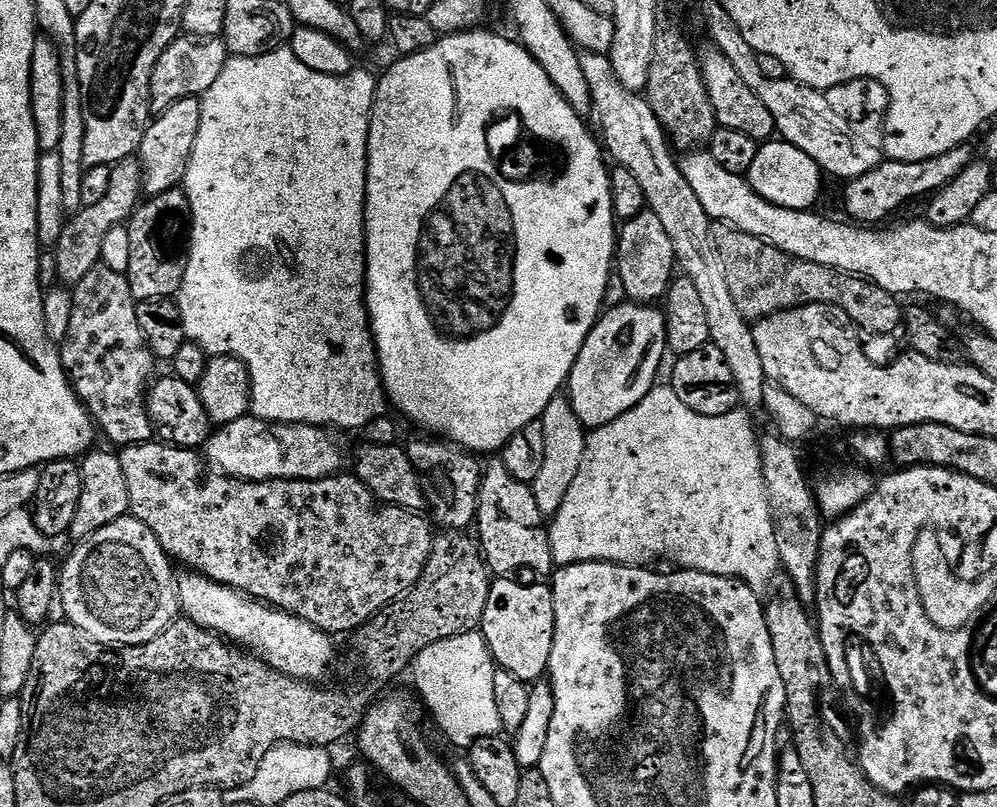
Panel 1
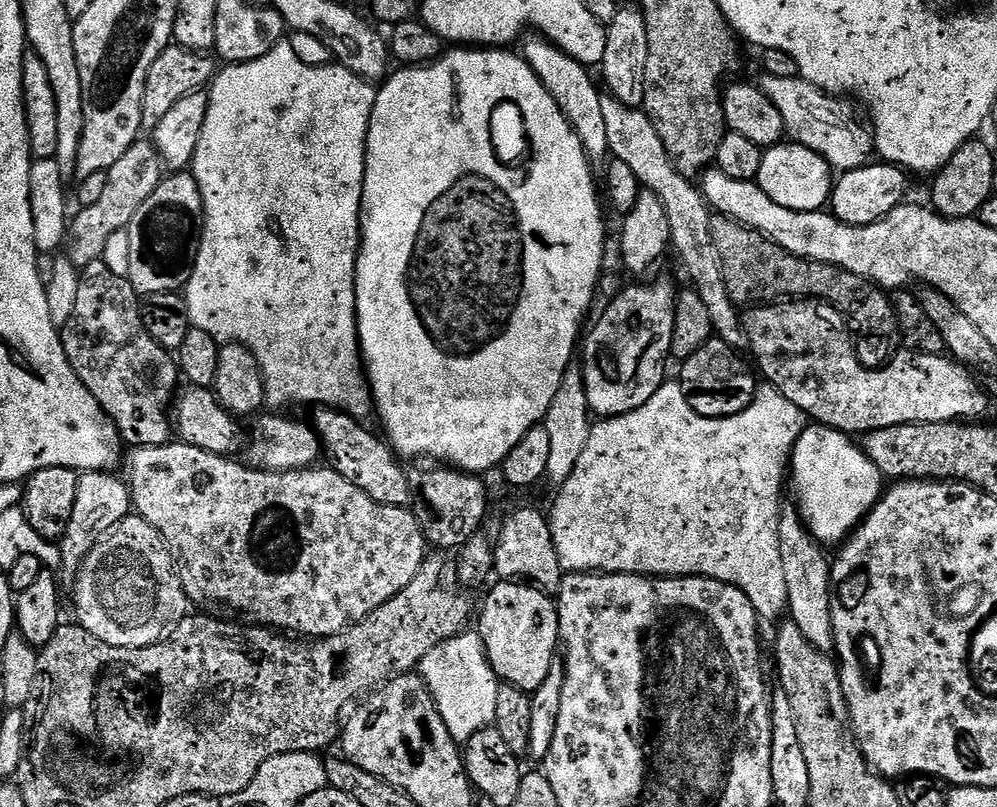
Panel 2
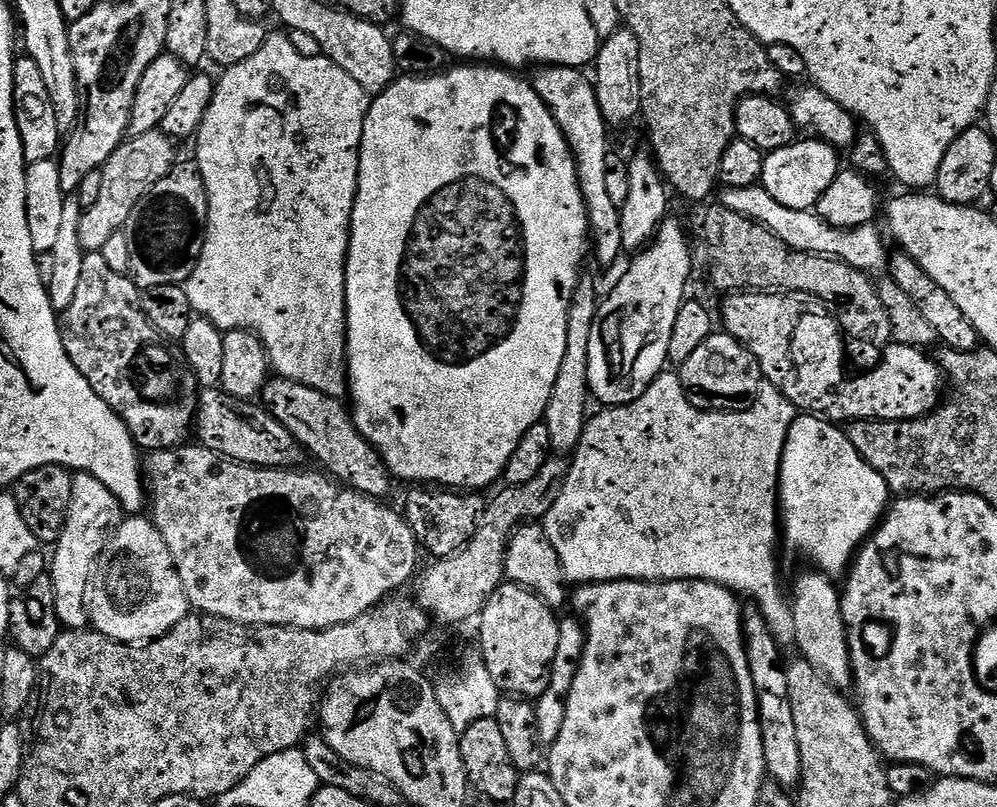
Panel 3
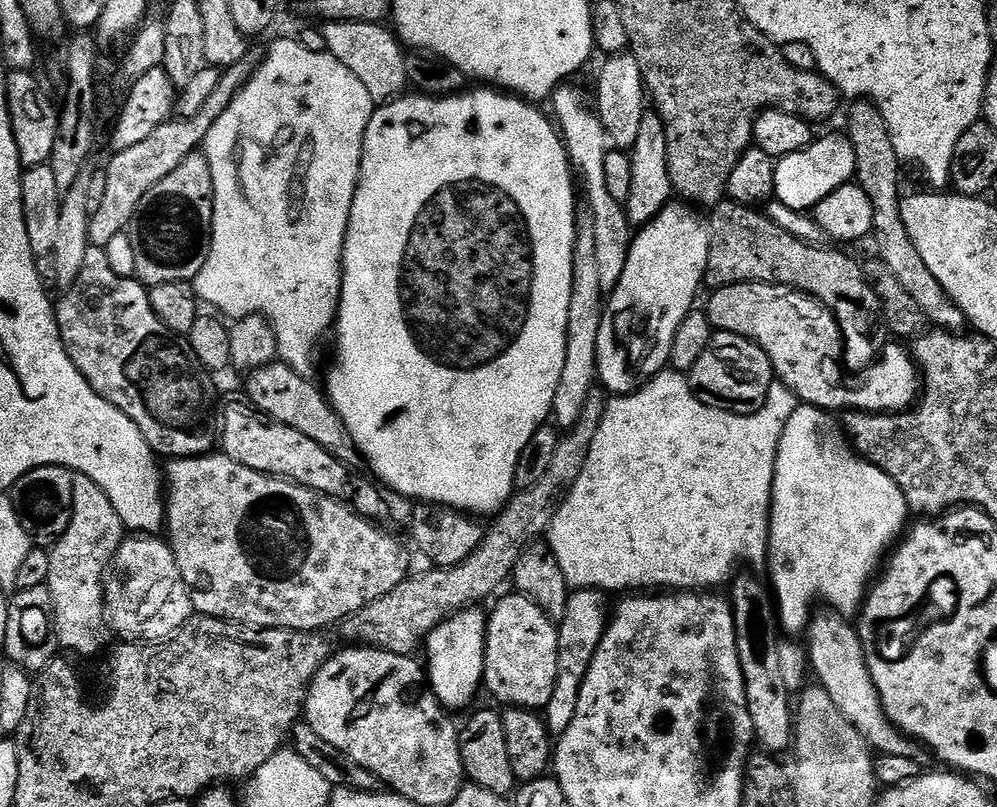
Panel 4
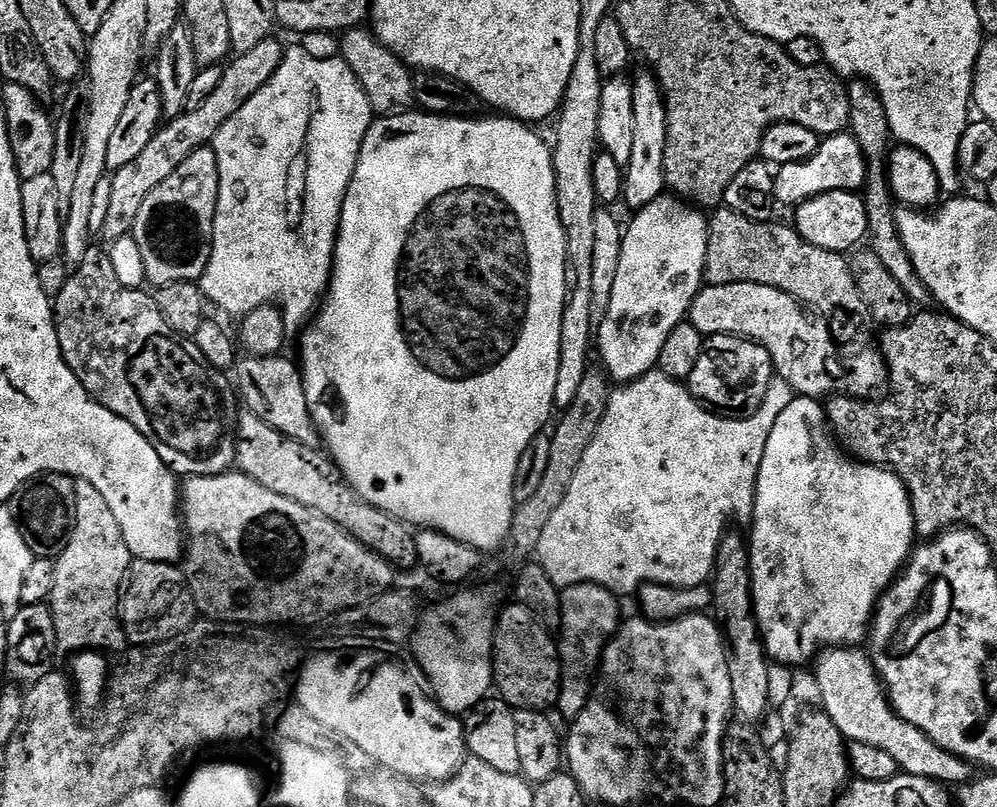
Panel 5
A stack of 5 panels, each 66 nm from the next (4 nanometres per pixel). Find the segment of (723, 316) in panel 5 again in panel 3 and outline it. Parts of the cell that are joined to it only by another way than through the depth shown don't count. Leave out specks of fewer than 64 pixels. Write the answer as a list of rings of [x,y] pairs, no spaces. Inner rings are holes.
[[[737,290],[725,295],[723,299],[723,331],[727,332],[729,336],[733,336],[738,342],[742,342],[742,346],[746,346],[750,350],[750,354],[754,354],[754,358],[758,358],[758,362],[764,371],[765,381],[774,385],[801,413],[822,416],[825,420],[831,420],[833,422],[851,422],[854,420],[916,420],[919,416],[927,416],[929,412],[933,412],[941,403],[940,380],[942,384],[942,373],[939,363],[937,363],[935,359],[928,360],[929,353],[918,348],[902,346],[901,344],[893,342],[889,344],[887,348],[883,349],[882,356],[884,356],[884,361],[882,361],[873,372],[868,372],[865,376],[848,377],[847,374],[844,373],[844,344],[846,345],[846,337],[840,327],[840,321],[837,320],[835,315],[830,311],[829,305],[825,304],[823,300],[817,300],[815,296],[807,296],[801,292]]]

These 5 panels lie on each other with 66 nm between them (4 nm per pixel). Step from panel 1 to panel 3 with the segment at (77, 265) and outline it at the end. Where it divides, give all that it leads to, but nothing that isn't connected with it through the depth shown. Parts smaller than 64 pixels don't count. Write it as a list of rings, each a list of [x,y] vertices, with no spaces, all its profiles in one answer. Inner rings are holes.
[[[157,130],[150,134],[128,136],[118,146],[118,150],[110,154],[108,161],[100,169],[102,187],[98,198],[94,201],[94,206],[90,206],[82,214],[80,241],[85,253],[102,252],[106,242],[128,225],[130,214],[134,214],[134,206],[138,206],[138,202],[142,202],[142,198],[146,198],[154,185],[162,182],[162,178],[166,178],[166,174],[170,174],[172,167],[177,164],[175,147],[177,145],[171,136]]]

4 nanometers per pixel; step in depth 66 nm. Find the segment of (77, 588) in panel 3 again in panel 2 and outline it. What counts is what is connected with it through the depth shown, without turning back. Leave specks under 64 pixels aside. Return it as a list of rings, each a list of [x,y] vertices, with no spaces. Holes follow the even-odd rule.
[[[82,472],[78,475],[78,495],[74,497],[74,514],[70,514],[70,526],[59,541],[63,575],[69,578],[79,573],[80,567],[91,557],[96,543],[107,536],[116,523],[125,520],[133,511],[132,493],[128,485],[112,472]]]

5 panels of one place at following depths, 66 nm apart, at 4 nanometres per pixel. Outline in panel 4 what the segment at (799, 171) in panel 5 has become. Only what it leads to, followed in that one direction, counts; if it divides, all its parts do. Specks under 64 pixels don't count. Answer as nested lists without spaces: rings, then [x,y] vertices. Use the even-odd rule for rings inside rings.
[[[847,135],[824,136],[813,139],[806,150],[798,150],[794,154],[786,154],[776,160],[774,186],[775,199],[785,204],[790,210],[804,214],[815,209],[822,198],[826,198],[843,184],[853,183],[856,174],[854,162],[854,146],[849,142]]]

